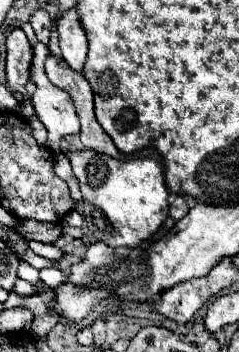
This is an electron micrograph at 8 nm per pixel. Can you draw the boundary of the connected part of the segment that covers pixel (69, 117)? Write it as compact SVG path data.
M43 42L35 44L35 56L31 66L31 78L37 84L37 90L33 92L33 108L35 114L43 120L47 128L47 146L51 150L57 150L57 142L63 136L79 134L79 120L73 108L73 102L67 92L53 86L43 70L45 58L49 56L49 48Z

